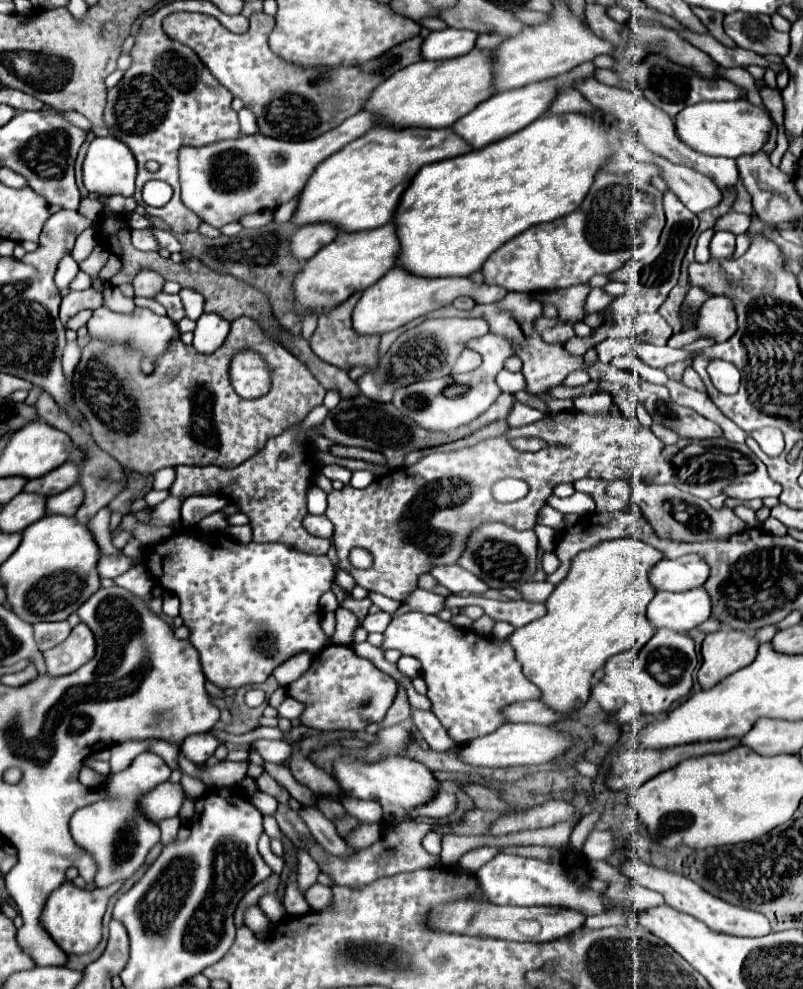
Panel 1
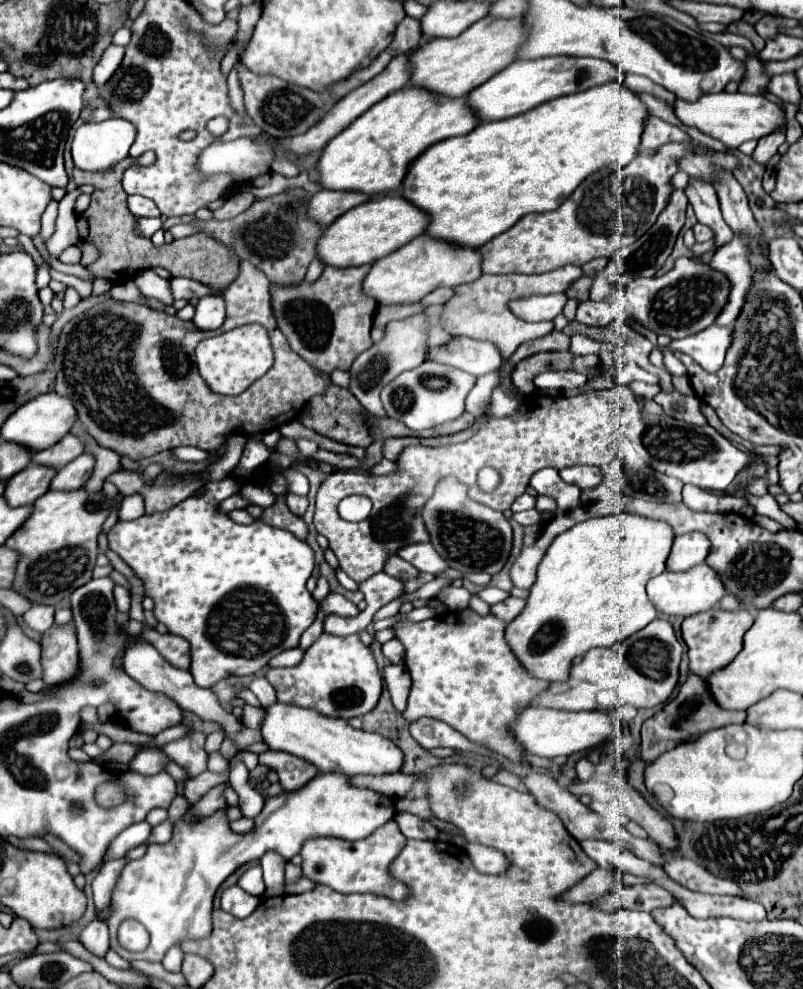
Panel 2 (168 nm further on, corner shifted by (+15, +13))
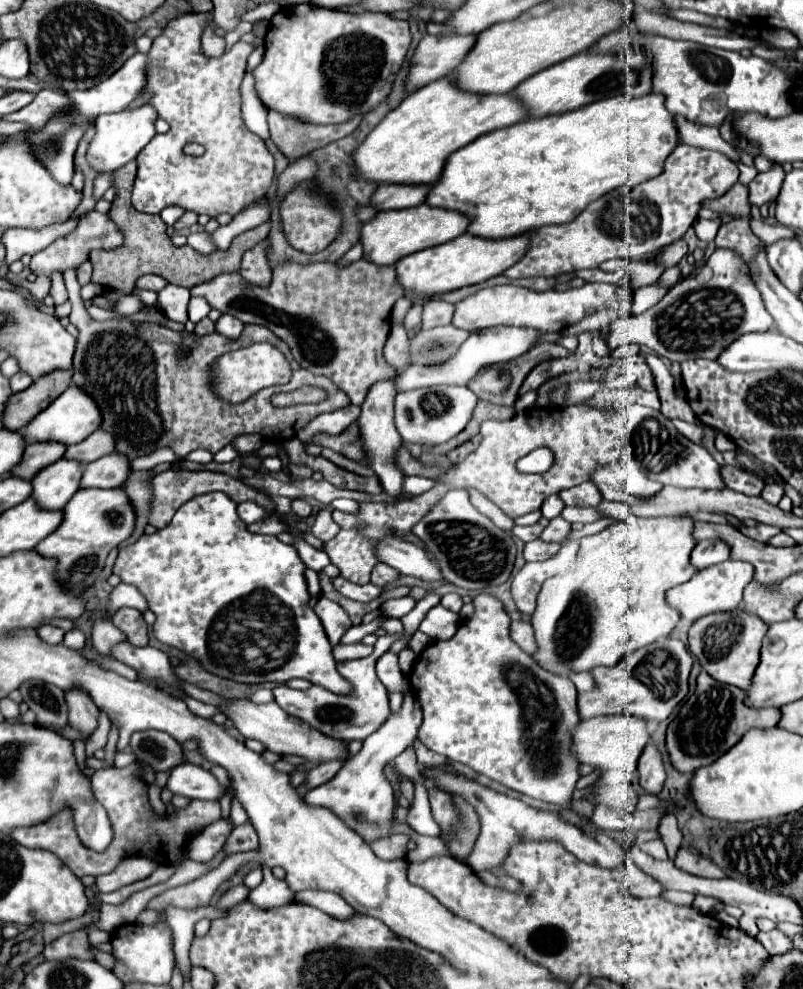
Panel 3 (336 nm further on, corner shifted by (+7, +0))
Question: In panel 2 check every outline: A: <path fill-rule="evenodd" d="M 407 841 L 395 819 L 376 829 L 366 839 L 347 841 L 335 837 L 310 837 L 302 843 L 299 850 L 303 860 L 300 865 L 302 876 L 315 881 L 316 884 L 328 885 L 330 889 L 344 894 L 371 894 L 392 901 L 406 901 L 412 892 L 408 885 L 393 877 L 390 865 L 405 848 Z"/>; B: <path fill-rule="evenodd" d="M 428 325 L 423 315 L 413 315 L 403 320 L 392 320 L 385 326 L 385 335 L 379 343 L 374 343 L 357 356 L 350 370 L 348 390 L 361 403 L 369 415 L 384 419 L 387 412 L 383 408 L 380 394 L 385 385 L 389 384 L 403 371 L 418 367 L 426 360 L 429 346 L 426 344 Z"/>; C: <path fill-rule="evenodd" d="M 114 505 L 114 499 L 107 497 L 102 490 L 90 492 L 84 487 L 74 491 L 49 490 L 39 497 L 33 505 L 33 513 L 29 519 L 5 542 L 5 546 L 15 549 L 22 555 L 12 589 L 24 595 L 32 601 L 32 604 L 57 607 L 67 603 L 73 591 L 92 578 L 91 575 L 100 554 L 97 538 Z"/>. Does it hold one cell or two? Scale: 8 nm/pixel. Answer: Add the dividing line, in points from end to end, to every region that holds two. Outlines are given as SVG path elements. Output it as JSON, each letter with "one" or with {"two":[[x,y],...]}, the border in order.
{"A":"one","B":"one","C":"one"}

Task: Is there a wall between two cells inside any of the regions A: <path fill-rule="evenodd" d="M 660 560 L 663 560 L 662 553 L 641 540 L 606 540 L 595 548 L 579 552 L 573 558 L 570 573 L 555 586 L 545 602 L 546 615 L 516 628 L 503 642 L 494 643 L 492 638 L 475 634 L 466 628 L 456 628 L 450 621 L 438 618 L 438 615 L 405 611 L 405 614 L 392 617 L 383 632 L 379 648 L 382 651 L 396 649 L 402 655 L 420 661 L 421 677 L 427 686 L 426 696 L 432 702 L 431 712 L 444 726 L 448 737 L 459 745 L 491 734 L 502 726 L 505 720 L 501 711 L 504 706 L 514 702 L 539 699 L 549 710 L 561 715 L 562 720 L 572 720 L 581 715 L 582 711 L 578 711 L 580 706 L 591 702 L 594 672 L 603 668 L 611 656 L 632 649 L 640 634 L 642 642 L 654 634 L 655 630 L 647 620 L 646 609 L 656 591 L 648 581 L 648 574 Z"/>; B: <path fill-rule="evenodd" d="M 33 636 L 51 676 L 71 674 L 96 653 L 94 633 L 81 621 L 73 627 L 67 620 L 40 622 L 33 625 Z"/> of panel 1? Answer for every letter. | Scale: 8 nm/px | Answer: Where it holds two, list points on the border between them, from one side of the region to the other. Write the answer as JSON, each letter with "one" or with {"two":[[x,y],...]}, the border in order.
{"A":{"two":[[506,641],[509,643],[515,658],[522,667],[522,673],[540,693],[539,699]]},"B":{"two":[[73,627],[62,641],[43,653]]}}

